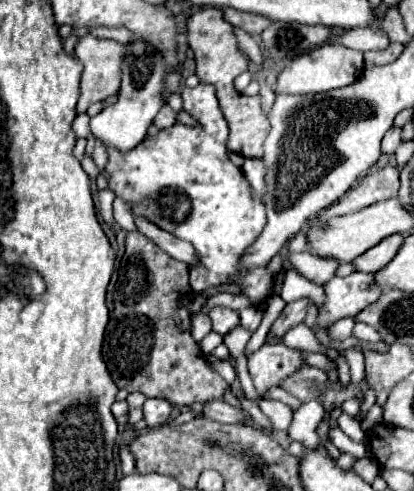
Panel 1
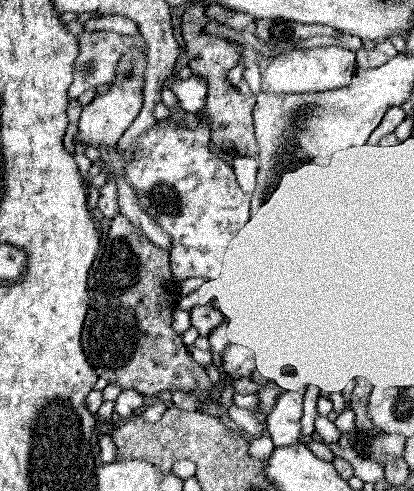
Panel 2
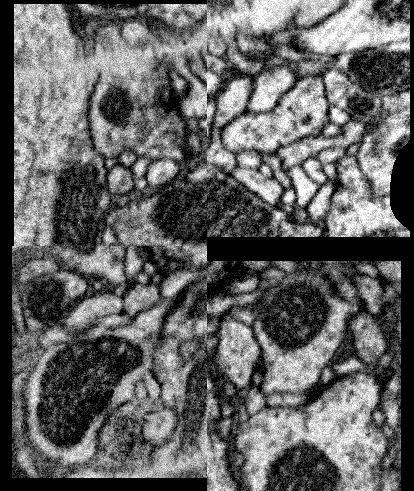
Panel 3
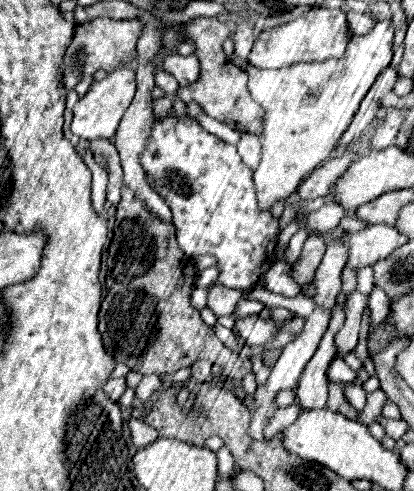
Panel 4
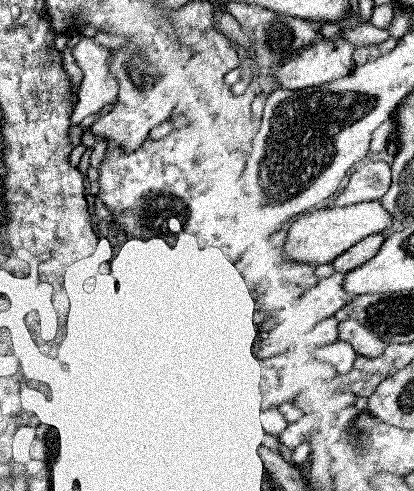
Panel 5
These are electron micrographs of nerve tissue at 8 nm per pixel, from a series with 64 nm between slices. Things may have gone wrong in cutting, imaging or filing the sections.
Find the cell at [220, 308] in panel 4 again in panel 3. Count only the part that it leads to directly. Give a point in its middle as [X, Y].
[199, 67]

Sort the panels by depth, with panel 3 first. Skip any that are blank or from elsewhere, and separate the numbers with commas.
3, 5, 1, 2, 4

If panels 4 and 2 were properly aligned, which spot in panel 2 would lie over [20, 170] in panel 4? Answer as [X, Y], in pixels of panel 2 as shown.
[18, 175]

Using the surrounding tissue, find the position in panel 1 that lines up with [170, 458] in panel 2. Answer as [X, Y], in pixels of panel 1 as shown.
[195, 466]

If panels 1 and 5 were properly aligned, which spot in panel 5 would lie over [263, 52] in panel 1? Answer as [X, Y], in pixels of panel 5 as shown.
[256, 48]

